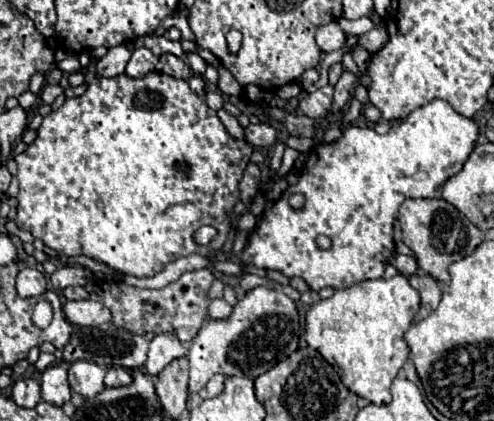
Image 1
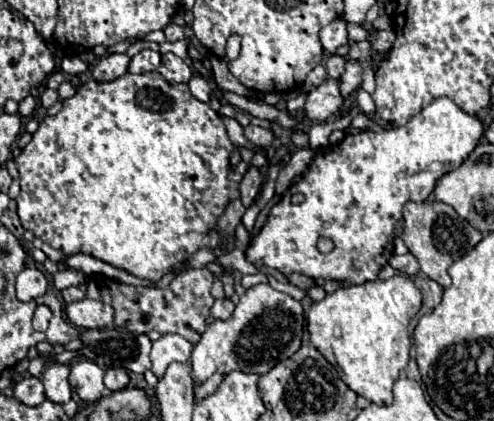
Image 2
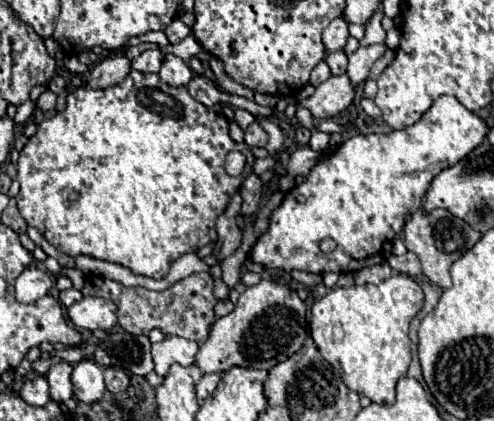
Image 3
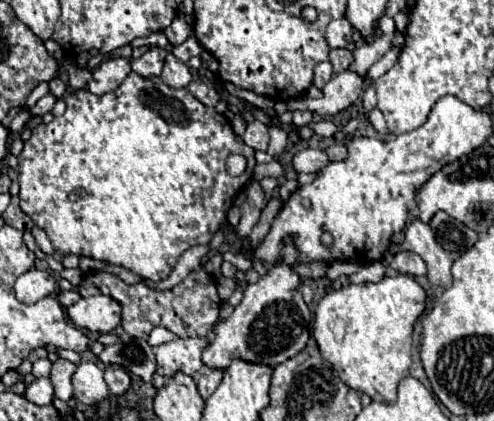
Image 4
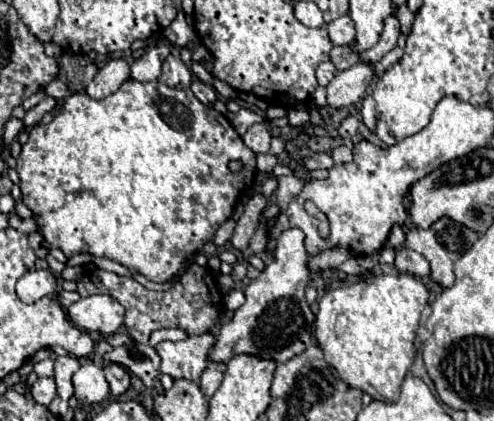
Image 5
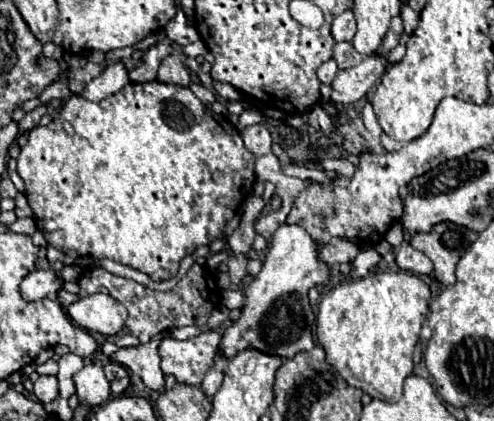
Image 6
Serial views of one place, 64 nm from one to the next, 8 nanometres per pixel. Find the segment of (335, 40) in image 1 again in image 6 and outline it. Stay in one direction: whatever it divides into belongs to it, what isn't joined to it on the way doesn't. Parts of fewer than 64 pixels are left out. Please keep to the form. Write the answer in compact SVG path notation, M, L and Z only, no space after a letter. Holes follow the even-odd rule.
M352 10L342 12L332 22L332 36L336 42L350 42L356 34L356 18Z

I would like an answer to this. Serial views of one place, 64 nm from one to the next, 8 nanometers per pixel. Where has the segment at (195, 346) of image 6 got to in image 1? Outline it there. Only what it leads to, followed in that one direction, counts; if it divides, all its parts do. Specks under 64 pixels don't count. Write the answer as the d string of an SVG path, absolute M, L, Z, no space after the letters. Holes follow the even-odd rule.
M158 334L150 342L146 370L148 374L158 376L164 370L164 366L168 366L172 360L182 358L186 354L188 354L188 348L178 340L176 334Z

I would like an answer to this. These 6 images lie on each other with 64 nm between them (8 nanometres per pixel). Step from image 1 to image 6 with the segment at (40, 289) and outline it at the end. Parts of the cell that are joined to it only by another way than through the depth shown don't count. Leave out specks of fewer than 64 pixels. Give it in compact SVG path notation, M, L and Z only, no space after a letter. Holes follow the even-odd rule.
M34 270L30 272L22 284L20 292L26 300L40 300L40 298L54 298L62 288L62 280L54 270Z

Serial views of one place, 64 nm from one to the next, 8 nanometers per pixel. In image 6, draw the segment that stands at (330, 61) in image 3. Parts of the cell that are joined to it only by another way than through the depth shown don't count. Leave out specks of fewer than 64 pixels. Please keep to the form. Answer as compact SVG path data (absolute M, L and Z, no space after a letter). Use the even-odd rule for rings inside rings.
M338 42L334 46L334 56L332 58L338 62L340 70L352 68L352 66L356 66L356 64L362 62L362 54L356 52L356 48L352 46L352 42Z

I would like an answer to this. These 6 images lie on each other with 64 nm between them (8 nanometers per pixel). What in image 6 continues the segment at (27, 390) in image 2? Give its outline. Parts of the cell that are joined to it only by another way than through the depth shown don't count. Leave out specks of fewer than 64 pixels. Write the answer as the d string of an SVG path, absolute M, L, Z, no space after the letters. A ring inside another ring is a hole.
M40 376L34 382L34 394L40 402L52 402L58 398L58 378L56 376Z

